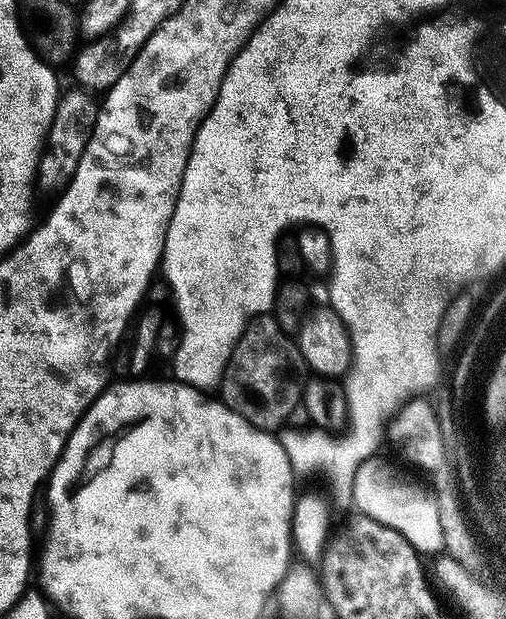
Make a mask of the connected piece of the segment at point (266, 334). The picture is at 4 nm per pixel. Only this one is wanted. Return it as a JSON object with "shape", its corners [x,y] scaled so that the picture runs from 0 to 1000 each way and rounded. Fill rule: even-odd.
{"shape":[[[518,506],[496,515],[457,567],[435,624],[441,651],[498,687],[536,700],[547,698],[591,662],[597,649],[597,572],[587,553],[565,541],[571,541],[567,530],[551,525],[540,507]]]}

